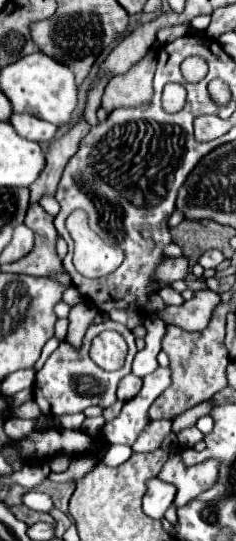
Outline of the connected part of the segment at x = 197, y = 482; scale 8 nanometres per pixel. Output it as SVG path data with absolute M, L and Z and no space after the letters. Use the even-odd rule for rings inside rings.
M171 451L159 477L175 485L177 489L175 507L181 509L185 507L185 503L191 503L197 495L201 495L201 491L207 491L209 487L213 487L213 483L217 483L217 473L219 473L217 459L209 459L205 463L187 467L181 463L177 453Z

